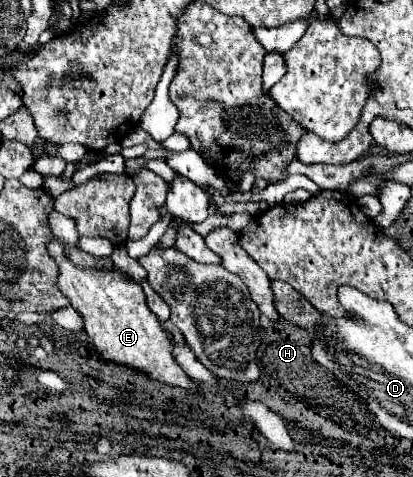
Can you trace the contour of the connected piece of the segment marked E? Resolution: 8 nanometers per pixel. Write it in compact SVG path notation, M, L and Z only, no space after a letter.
M58 212L50 214L50 228L56 242L48 244L50 256L60 264L58 286L68 296L70 306L82 316L84 330L88 334L88 346L98 354L102 362L112 362L142 372L146 378L168 384L172 388L182 388L186 392L198 394L198 384L180 368L174 360L174 342L170 334L160 326L160 320L148 310L142 286L130 282L122 272L98 272L80 270L64 256L64 246L76 246L78 232L72 218Z

